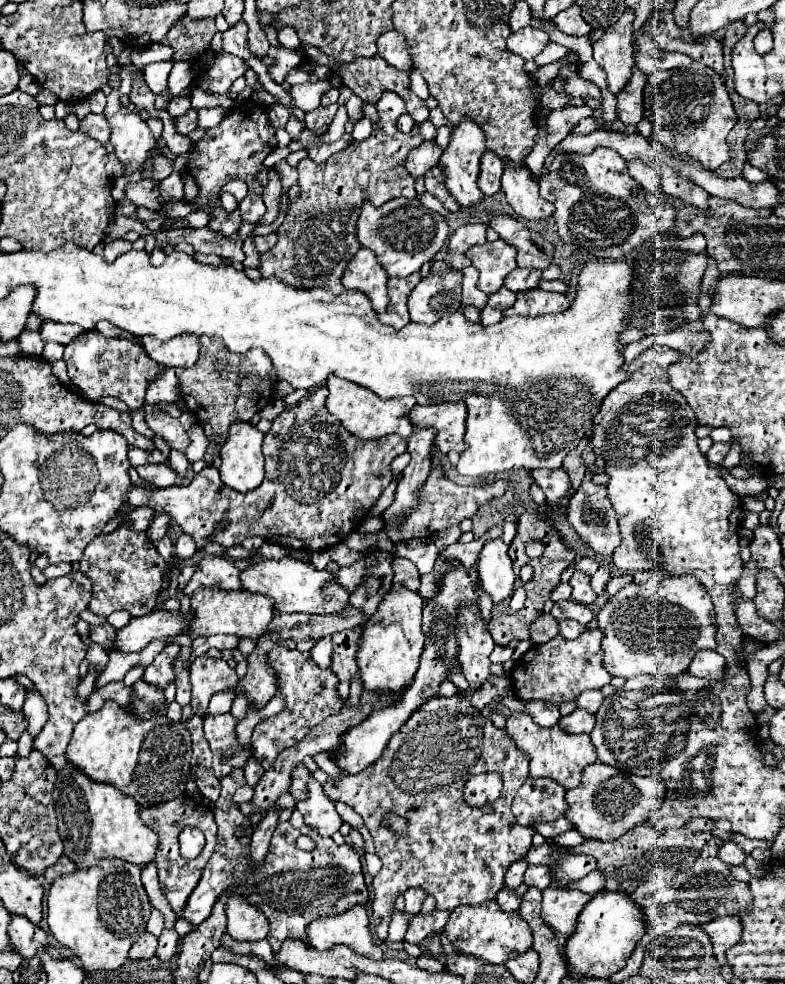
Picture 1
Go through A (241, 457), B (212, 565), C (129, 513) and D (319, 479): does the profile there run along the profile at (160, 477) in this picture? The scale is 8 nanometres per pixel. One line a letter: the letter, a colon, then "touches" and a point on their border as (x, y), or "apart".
A: apart
B: apart
C: apart
D: touches (165, 487)

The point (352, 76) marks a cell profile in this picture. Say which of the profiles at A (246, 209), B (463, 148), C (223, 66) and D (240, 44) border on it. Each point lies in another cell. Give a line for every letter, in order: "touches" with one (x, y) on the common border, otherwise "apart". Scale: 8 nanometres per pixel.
A: apart
B: apart
C: apart
D: apart

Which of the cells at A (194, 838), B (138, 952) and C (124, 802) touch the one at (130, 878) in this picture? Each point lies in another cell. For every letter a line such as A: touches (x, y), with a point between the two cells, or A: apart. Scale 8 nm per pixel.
A: apart
B: touches (132, 945)
C: touches (110, 858)

